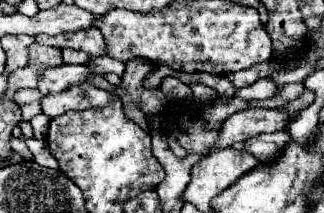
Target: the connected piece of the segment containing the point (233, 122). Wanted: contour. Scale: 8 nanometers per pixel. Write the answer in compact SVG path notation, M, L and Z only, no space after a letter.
M244 109L230 115L210 151L218 151L230 147L236 141L246 141L258 133L272 133L288 127L288 113L280 113L276 109Z

